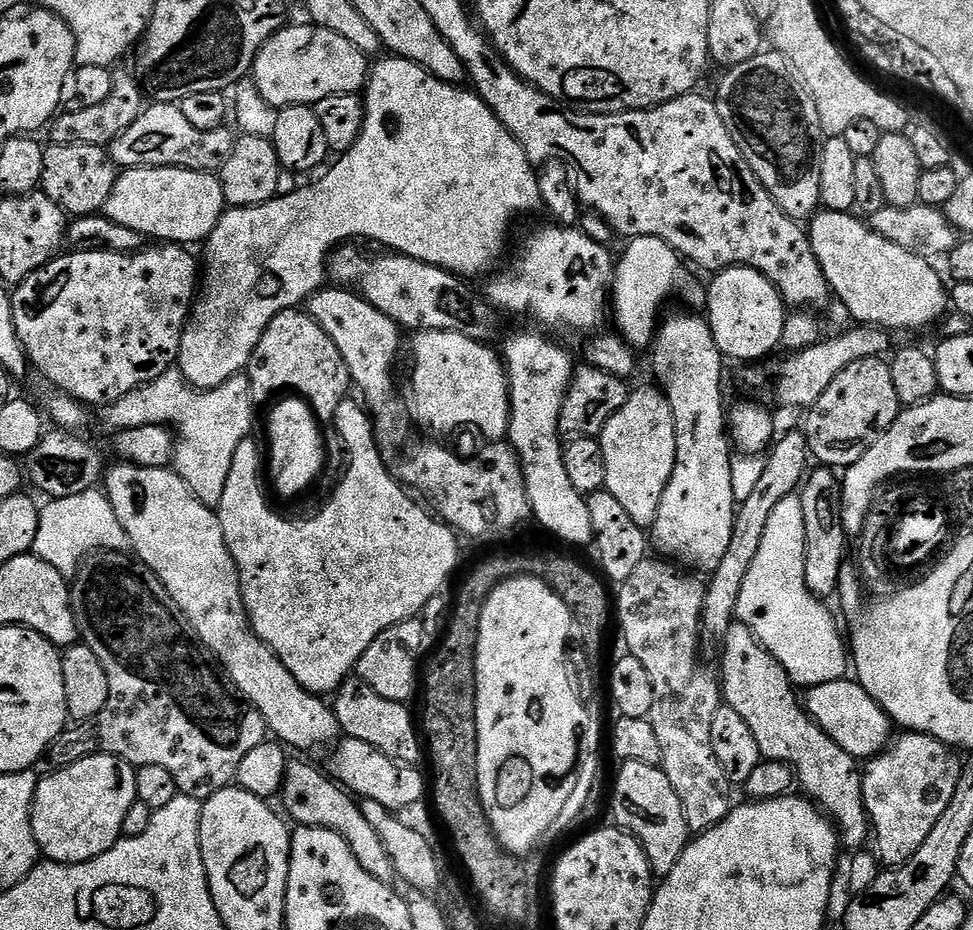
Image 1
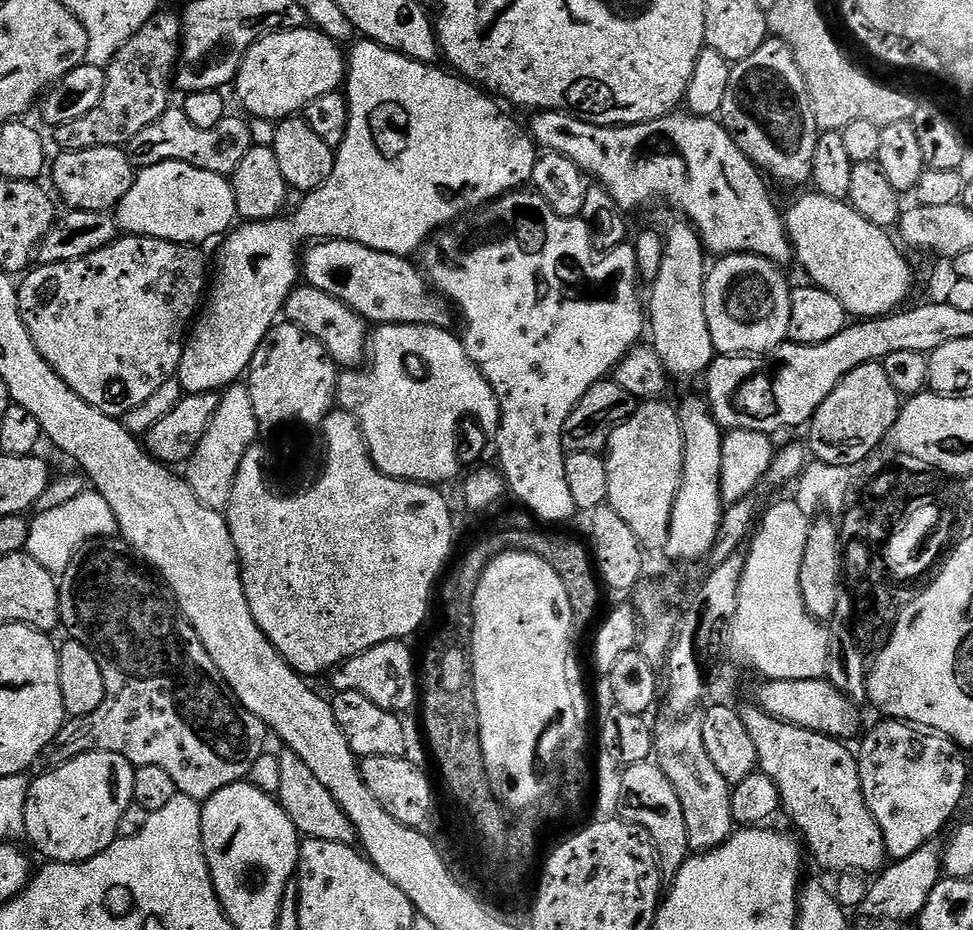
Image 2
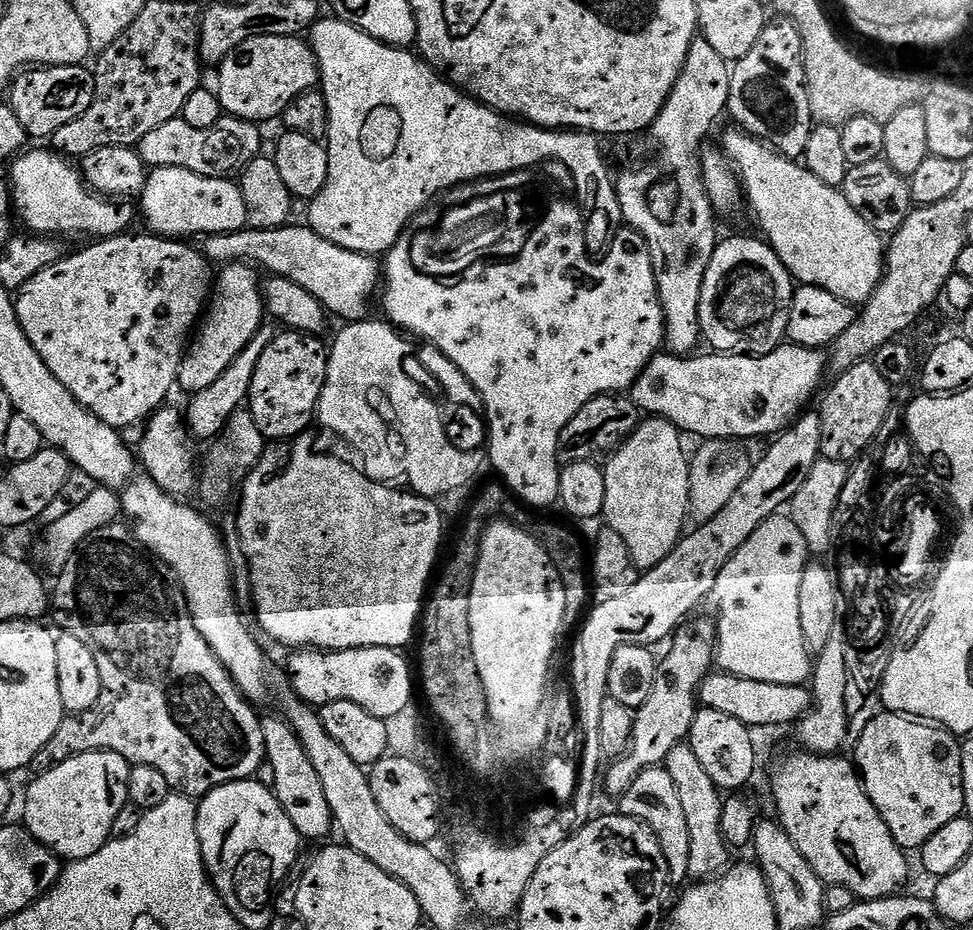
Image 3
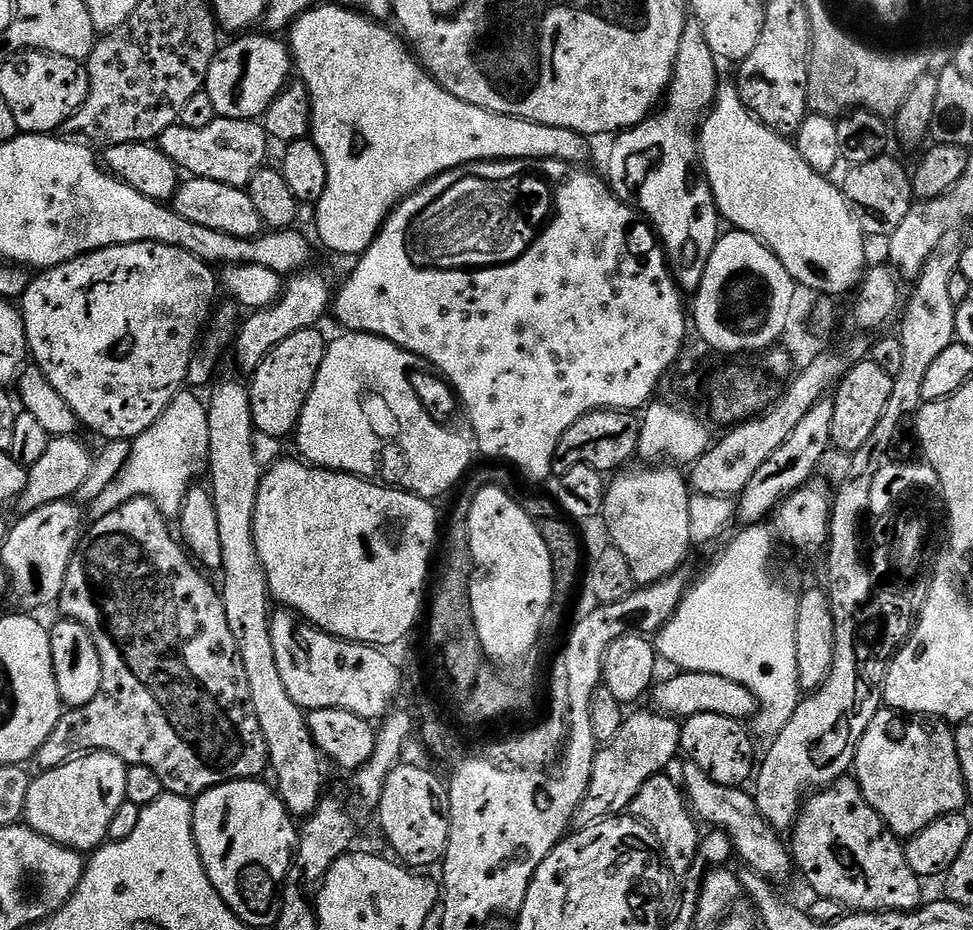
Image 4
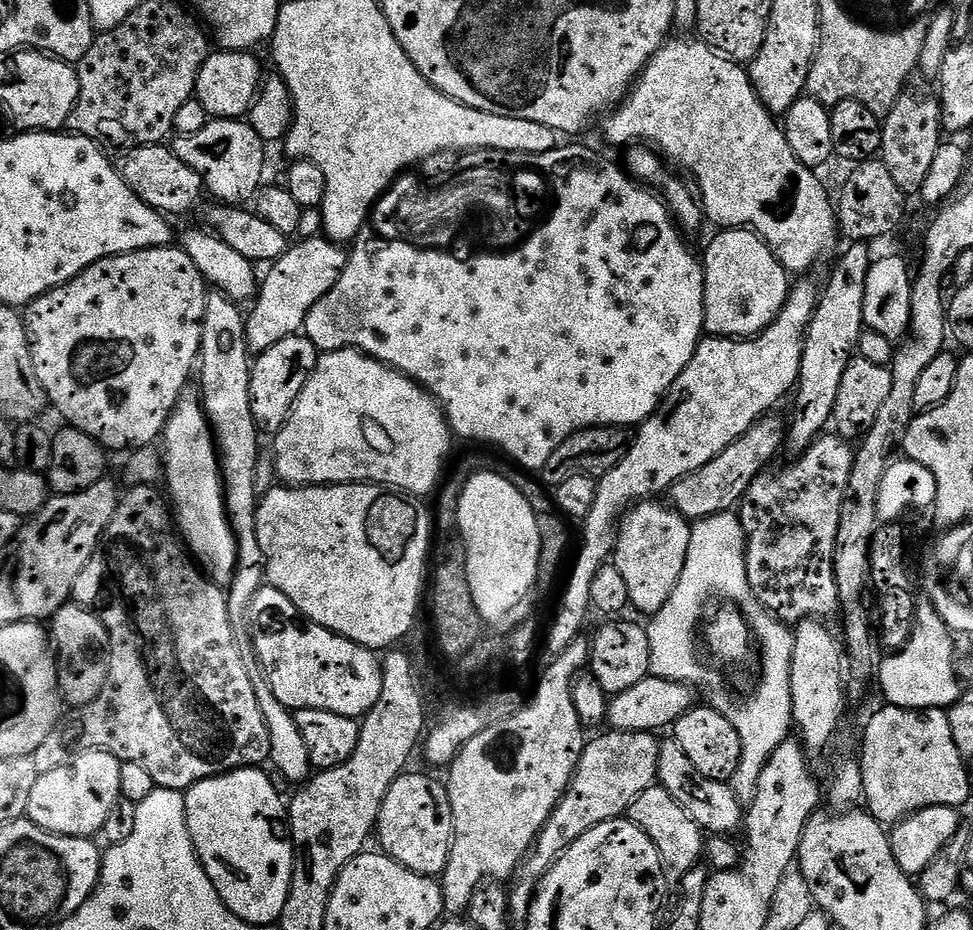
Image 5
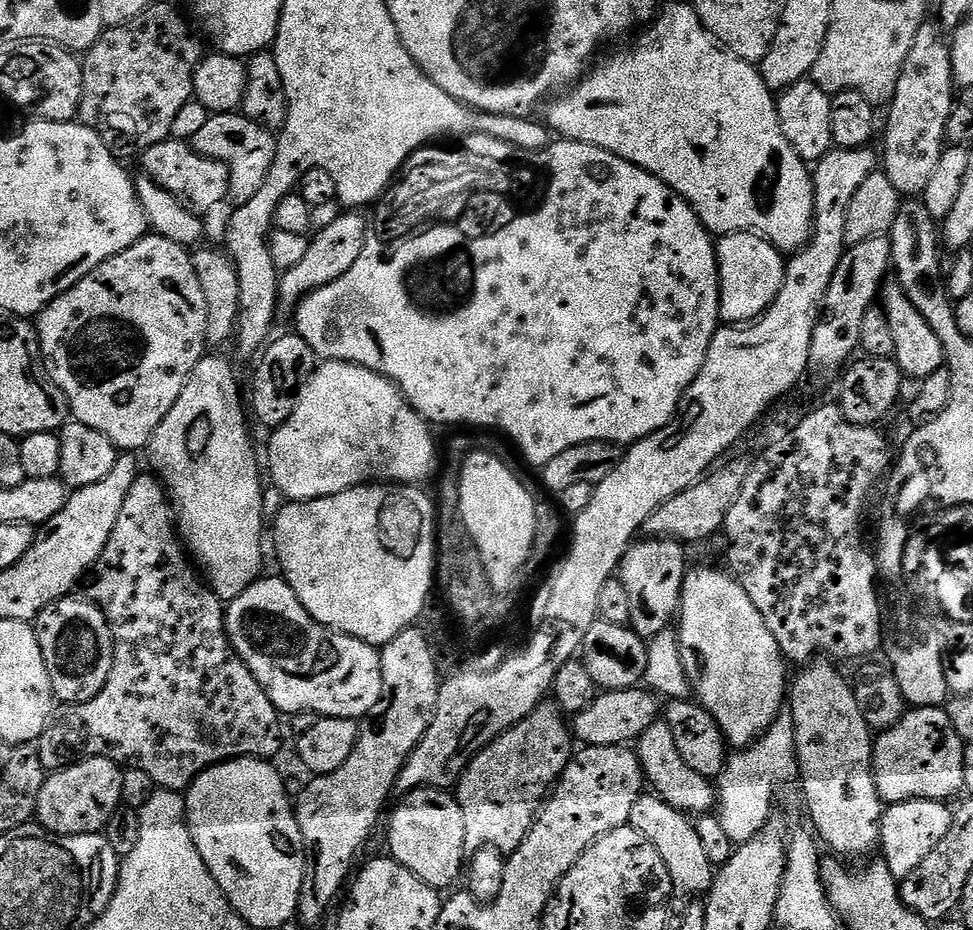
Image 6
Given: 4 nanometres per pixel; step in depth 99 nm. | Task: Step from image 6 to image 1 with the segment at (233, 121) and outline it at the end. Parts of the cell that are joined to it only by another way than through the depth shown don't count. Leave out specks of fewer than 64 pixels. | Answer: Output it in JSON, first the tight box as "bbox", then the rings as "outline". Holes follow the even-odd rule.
{"bbox":[111,103,237,173],"outline":[[[149,103],[144,113],[126,130],[126,134],[116,136],[111,141],[112,161],[117,169],[126,168],[185,168],[195,172],[219,173],[220,167],[230,158],[237,137],[232,136],[233,129],[221,126],[214,130],[198,130],[182,114],[179,103]]]}

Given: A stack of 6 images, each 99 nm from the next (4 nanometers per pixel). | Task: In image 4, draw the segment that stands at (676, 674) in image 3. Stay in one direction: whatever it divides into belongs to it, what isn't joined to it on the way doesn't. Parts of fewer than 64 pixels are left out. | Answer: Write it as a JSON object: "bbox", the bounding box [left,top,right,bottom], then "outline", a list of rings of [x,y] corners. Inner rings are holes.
{"bbox":[575,710,681,825],"outline":[[[652,710],[647,711],[636,712],[633,716],[631,713],[625,719],[622,730],[618,730],[618,738],[614,738],[614,742],[603,745],[597,751],[594,758],[594,770],[590,774],[588,794],[584,797],[579,810],[576,812],[575,823],[577,825],[597,824],[600,820],[616,818],[627,813],[634,802],[634,794],[638,794],[638,790],[642,790],[642,786],[646,786],[646,782],[650,782],[650,778],[661,775],[667,769],[664,767],[675,756],[679,757],[681,755],[680,724],[671,716],[662,716]]]}

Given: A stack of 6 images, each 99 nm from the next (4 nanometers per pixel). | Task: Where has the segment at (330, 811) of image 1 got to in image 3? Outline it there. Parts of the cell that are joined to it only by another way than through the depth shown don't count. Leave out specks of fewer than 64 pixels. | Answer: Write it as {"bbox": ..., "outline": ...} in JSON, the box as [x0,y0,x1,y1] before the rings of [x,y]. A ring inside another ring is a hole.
{"bbox":[260,714,334,841],"outline":[[[279,714],[264,716],[260,721],[266,763],[274,766],[274,782],[271,789],[276,793],[282,810],[286,810],[286,818],[294,822],[294,830],[305,841],[320,840],[334,825],[330,814],[330,805],[326,802],[326,793],[322,791],[322,782],[318,782],[318,774],[314,774],[314,762],[306,754],[298,734],[288,725],[287,720]]]}

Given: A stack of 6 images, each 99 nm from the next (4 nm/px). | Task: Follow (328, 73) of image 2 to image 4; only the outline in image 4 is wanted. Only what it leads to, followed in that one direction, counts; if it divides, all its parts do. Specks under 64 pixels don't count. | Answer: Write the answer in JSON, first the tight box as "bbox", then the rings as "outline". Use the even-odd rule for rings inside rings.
{"bbox":[206,34,294,121],"outline":[[[244,34],[233,39],[236,40],[233,44],[225,43],[217,51],[208,71],[206,90],[210,94],[210,102],[214,102],[217,117],[225,120],[259,121],[263,117],[265,110],[270,106],[270,102],[274,102],[274,98],[278,98],[278,94],[283,90],[285,84],[289,83],[294,72],[292,54],[289,45],[285,41],[283,44],[280,38],[272,34],[252,35],[256,34]]]}

